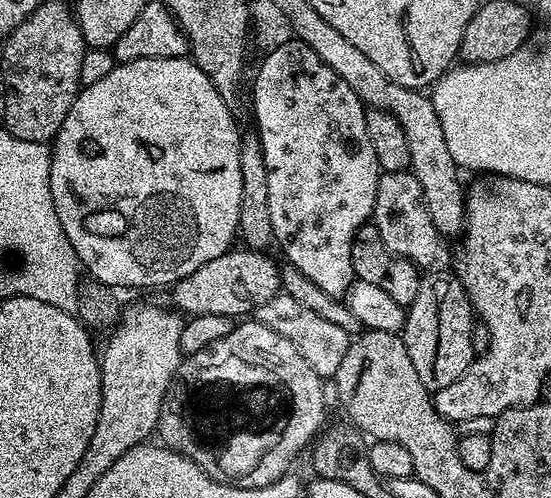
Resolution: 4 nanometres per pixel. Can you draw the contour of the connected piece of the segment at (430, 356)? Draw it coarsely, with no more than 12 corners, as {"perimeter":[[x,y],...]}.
{"perimeter":[[434,269],[400,336],[430,393],[475,358],[473,305]]}

